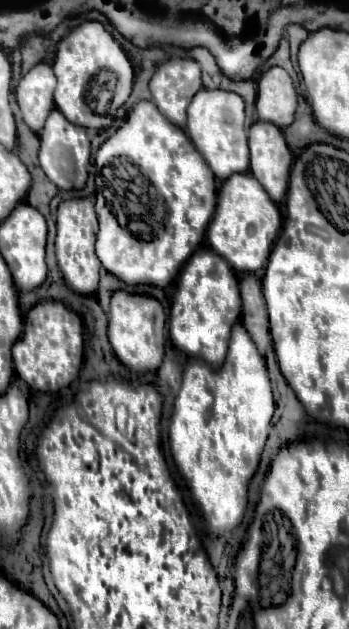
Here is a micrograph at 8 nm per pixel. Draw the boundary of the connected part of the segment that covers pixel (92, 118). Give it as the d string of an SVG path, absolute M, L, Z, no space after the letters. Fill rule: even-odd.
M83 22L75 30L71 30L57 48L57 56L53 62L53 72L57 78L57 88L55 88L55 106L57 110L75 126L87 128L87 130L103 130L113 122L115 112L127 102L131 88L133 88L133 66L129 64L125 52L121 46L113 40L113 36L103 28L99 22ZM99 72L109 72L115 78L115 90L113 98L109 102L109 114L101 116L95 114L89 104L85 94L91 92L91 80L99 76Z

